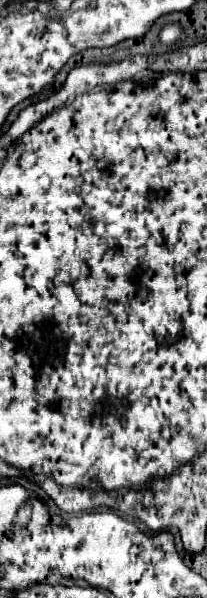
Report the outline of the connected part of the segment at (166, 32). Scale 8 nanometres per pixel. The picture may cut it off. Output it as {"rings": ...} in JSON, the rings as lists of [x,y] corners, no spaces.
{"rings":[[[168,23],[160,31],[160,43],[162,45],[174,45],[180,39],[180,35],[182,35],[182,29],[178,25],[174,25],[174,23]]]}

